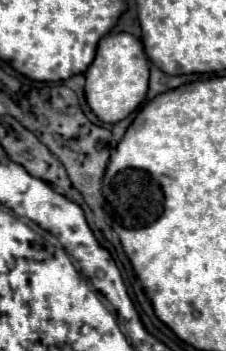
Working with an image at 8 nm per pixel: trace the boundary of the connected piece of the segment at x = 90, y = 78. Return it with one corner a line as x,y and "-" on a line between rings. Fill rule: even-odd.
126,32
106,34
98,42
98,52
90,68
86,70
86,102
92,112
108,124
124,120
130,112
134,112
146,98
148,80
150,80
150,66
144,52
142,42

